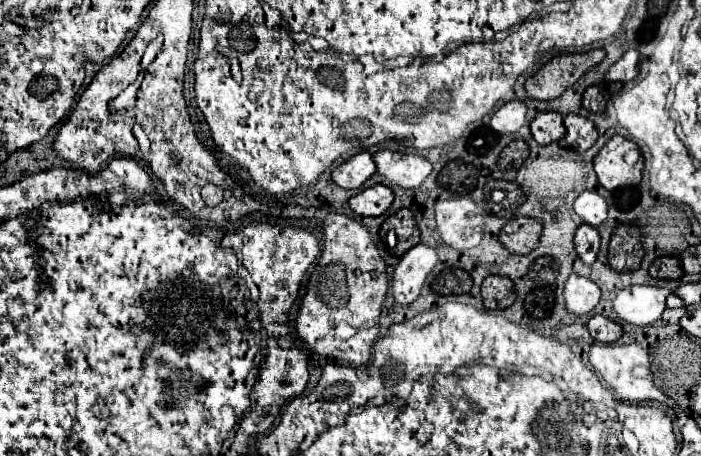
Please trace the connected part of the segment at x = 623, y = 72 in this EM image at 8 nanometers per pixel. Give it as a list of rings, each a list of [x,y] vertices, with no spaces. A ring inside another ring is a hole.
[[[627,51],[607,73],[607,81],[631,81],[637,77],[637,67],[639,67],[639,53],[637,51]]]

